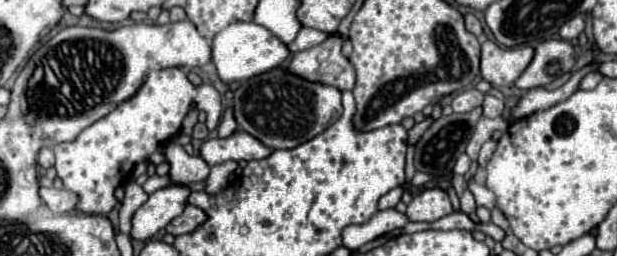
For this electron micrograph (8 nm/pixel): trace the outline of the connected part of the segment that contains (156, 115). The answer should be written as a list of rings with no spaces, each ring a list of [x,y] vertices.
[[[180,68],[152,70],[132,98],[118,104],[108,116],[96,120],[92,126],[84,128],[76,140],[56,144],[52,148],[56,154],[54,168],[58,178],[64,182],[64,188],[80,196],[76,210],[106,216],[118,204],[114,198],[116,186],[130,176],[138,162],[144,162],[160,144],[180,130],[192,102],[198,104],[198,110],[206,112],[208,130],[214,130],[222,114],[222,100],[214,86],[192,86]]]

